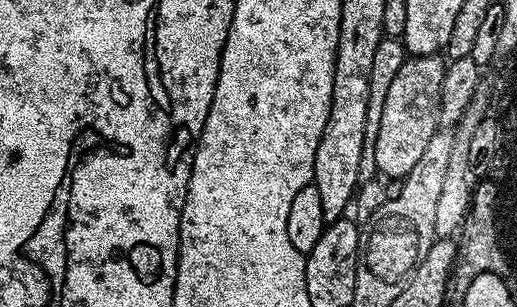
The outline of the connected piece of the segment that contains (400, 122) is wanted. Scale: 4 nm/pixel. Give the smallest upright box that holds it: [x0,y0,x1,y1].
[374,55,445,182]

